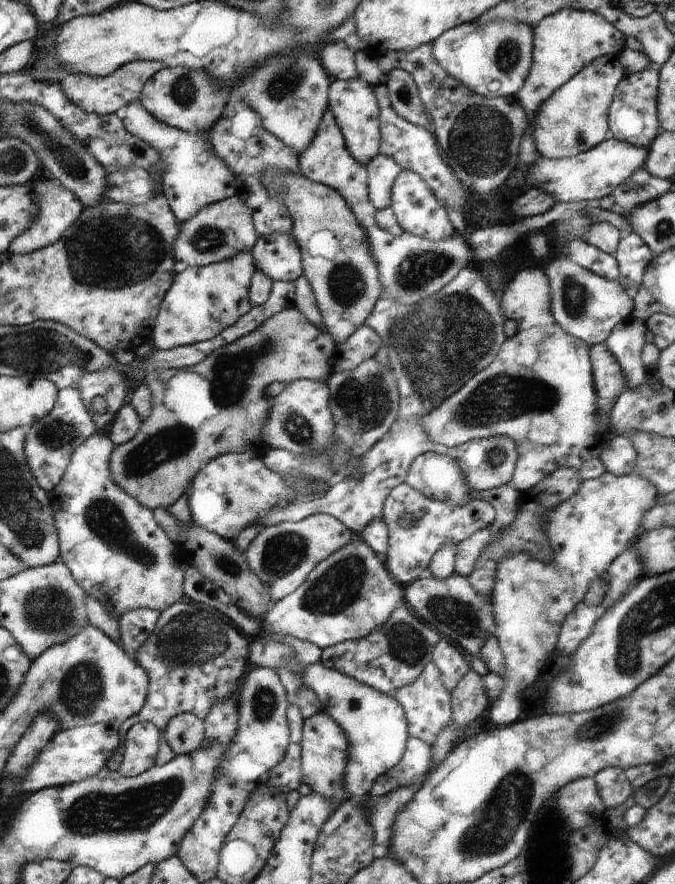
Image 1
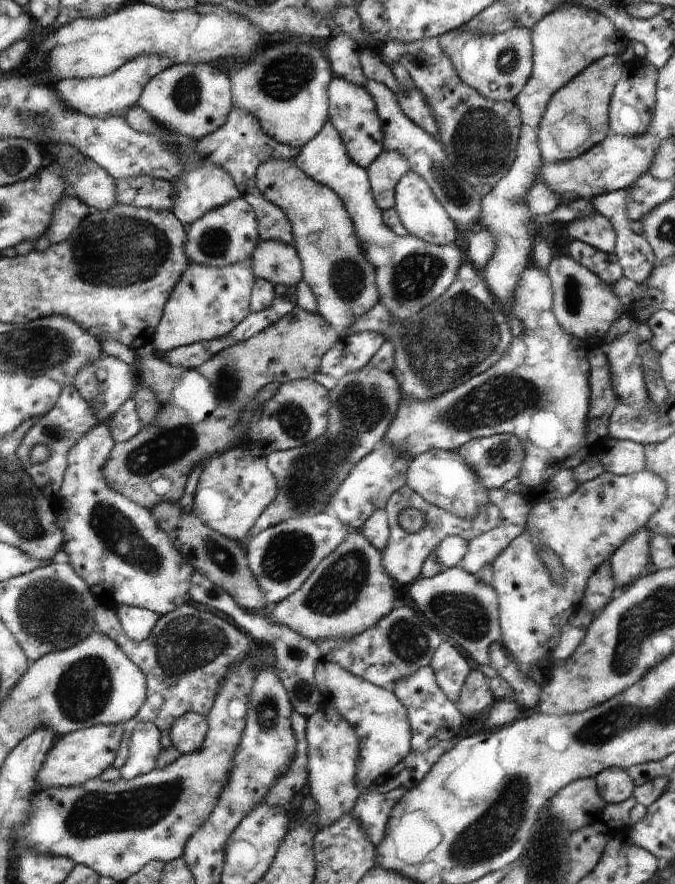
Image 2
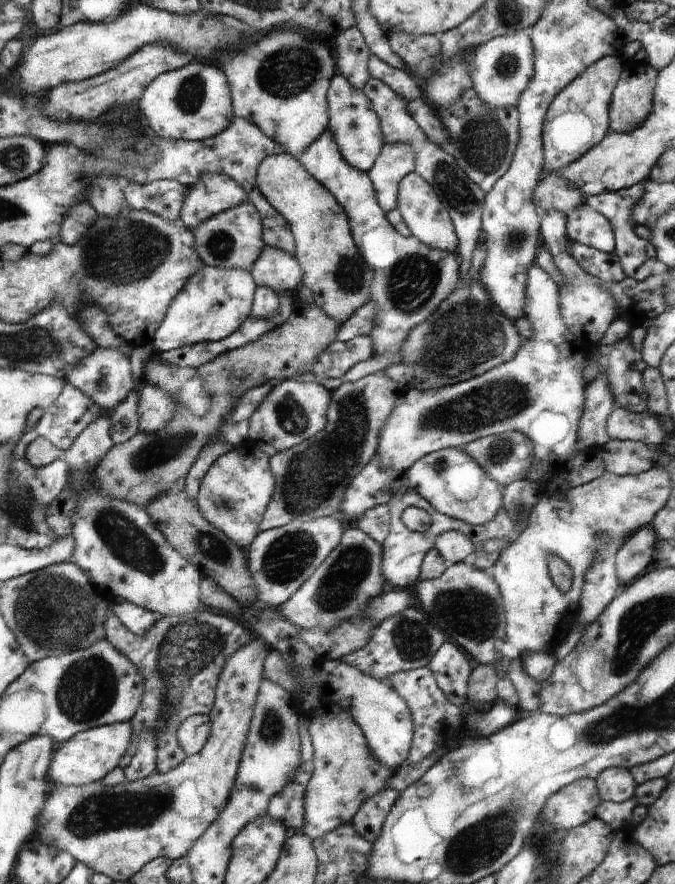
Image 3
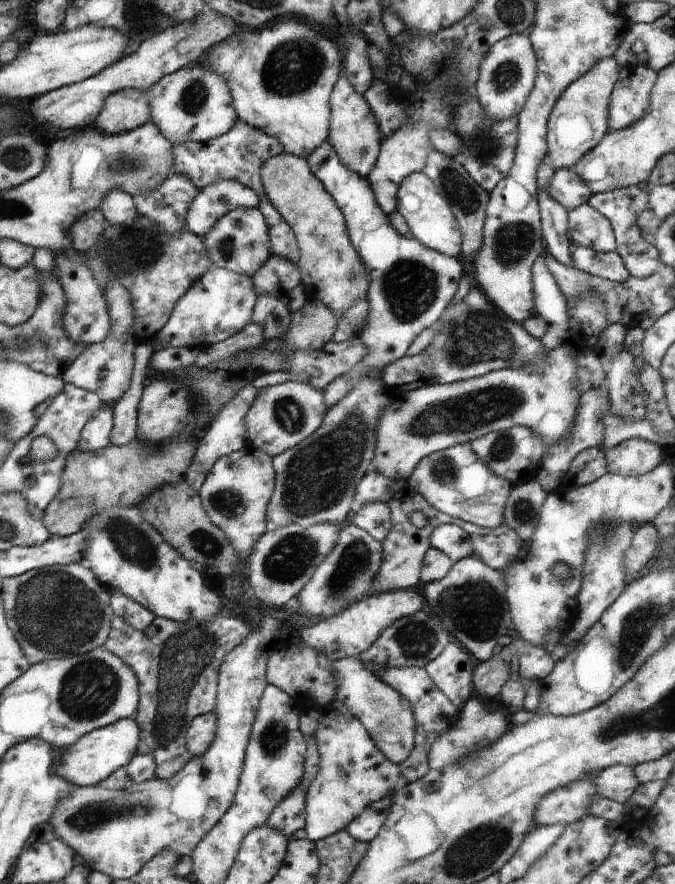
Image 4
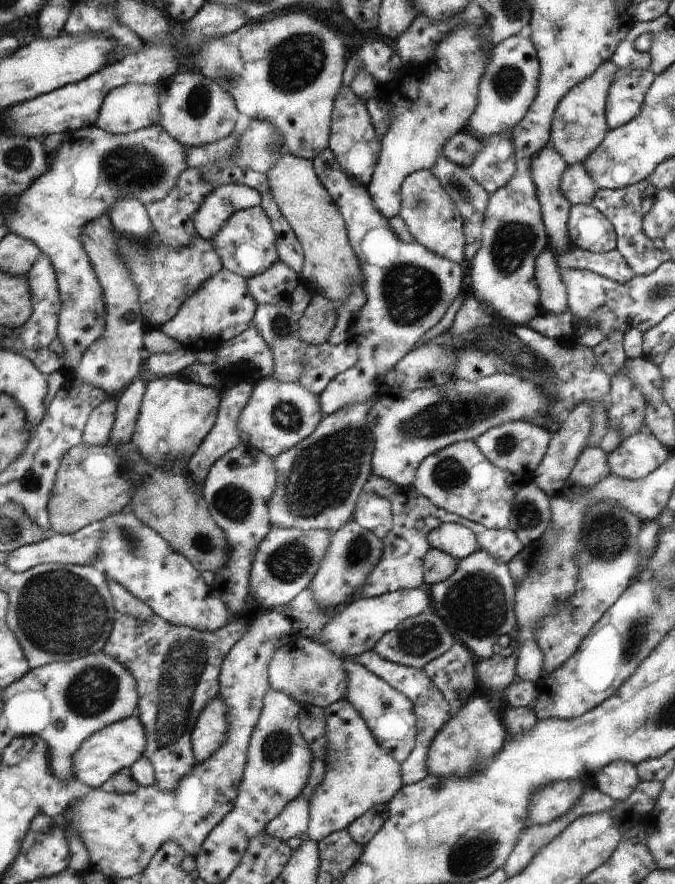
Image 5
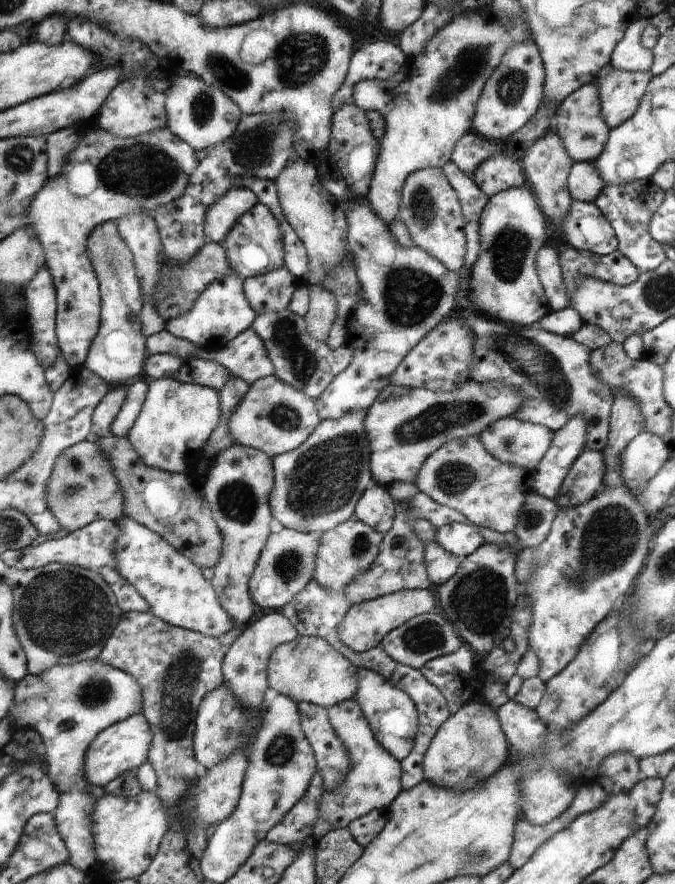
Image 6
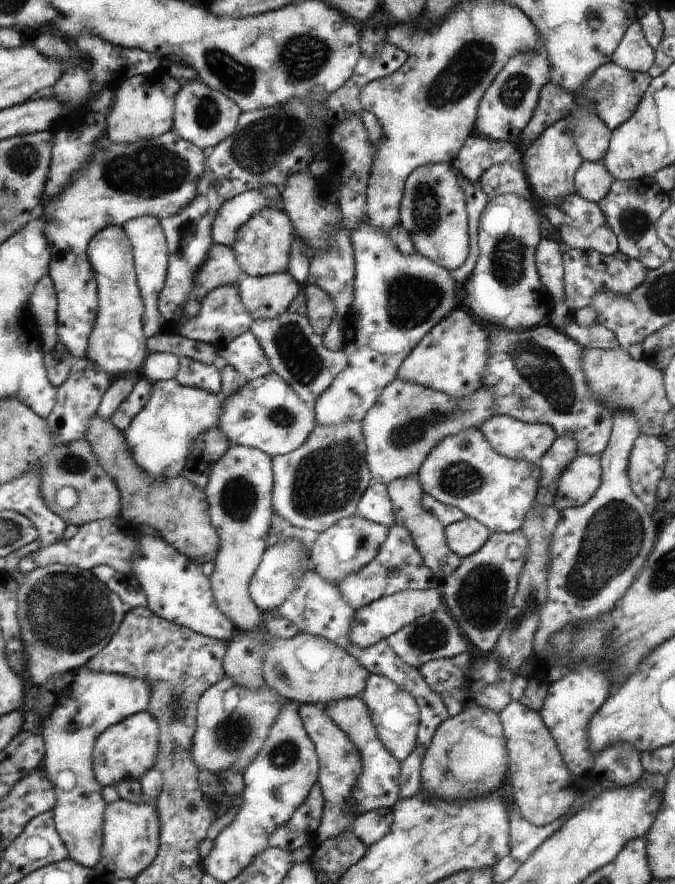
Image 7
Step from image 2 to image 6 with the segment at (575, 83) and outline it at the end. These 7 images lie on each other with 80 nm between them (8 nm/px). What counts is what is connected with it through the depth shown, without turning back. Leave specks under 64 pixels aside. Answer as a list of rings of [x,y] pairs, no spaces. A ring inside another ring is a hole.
[[[597,82],[585,84],[564,98],[554,114],[553,124],[571,159],[594,162],[604,150],[610,132],[602,114]]]

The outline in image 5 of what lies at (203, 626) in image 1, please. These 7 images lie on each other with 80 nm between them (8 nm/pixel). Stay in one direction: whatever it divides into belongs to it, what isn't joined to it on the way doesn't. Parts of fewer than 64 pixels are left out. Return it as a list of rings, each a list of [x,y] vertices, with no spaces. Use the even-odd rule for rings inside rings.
[[[157,614],[145,621],[132,615],[120,615],[114,624],[107,644],[102,652],[116,662],[127,667],[138,683],[139,706],[138,718],[148,729],[148,760],[155,769],[156,786],[163,791],[176,791],[179,782],[196,766],[192,734],[196,729],[199,714],[210,704],[213,698],[220,696],[220,678],[222,664],[231,649],[243,638],[246,626],[236,619],[217,631],[201,631],[190,627],[178,626],[166,622]]]

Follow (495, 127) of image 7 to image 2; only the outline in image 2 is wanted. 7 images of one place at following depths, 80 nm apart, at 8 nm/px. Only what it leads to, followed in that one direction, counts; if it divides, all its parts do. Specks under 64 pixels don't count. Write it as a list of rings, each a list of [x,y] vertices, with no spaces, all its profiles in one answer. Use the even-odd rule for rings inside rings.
[[[512,27],[498,34],[477,35],[471,31],[450,31],[439,37],[444,52],[454,63],[458,77],[494,102],[510,102],[519,96],[533,69],[531,29]]]

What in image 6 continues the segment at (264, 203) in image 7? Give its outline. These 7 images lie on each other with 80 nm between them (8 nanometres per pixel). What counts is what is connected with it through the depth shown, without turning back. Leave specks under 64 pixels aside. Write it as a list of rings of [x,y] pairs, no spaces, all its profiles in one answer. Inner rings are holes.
[[[246,187],[229,190],[218,202],[207,210],[204,232],[207,240],[223,243],[228,233],[238,224],[244,213],[250,212],[256,204],[258,197]]]

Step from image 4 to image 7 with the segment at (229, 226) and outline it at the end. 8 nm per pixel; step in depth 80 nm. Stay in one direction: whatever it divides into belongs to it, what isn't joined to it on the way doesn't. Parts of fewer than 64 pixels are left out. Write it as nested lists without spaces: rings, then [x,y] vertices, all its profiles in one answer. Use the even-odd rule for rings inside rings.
[[[264,208],[258,214],[254,214],[246,224],[240,226],[231,249],[245,276],[264,277],[288,271],[292,240],[294,240],[294,226],[288,214],[280,209]]]

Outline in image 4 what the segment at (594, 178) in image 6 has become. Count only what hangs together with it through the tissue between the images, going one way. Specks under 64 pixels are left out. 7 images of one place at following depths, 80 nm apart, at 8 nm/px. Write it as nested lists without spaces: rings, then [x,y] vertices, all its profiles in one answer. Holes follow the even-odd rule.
[[[573,167],[556,169],[547,191],[555,201],[564,205],[568,211],[587,203],[592,196],[588,185],[577,176]]]

